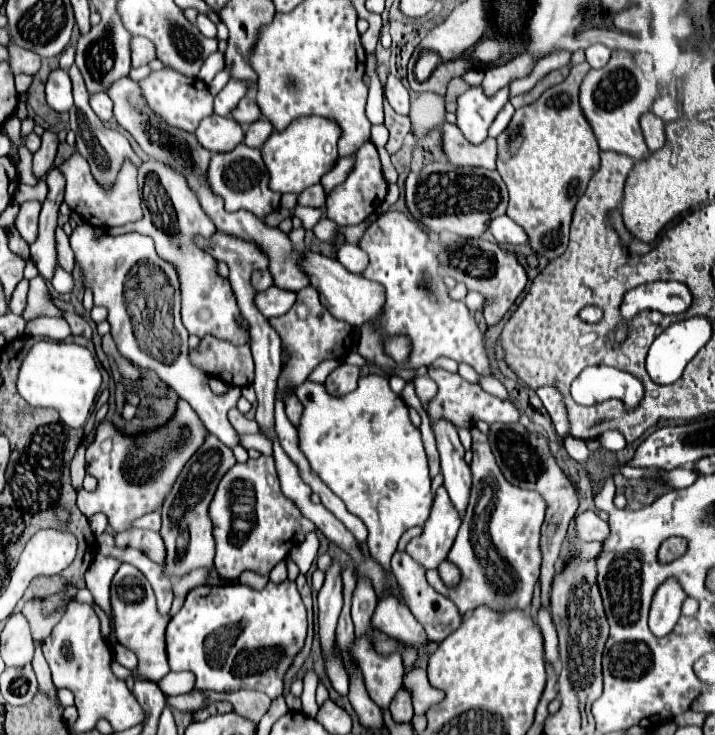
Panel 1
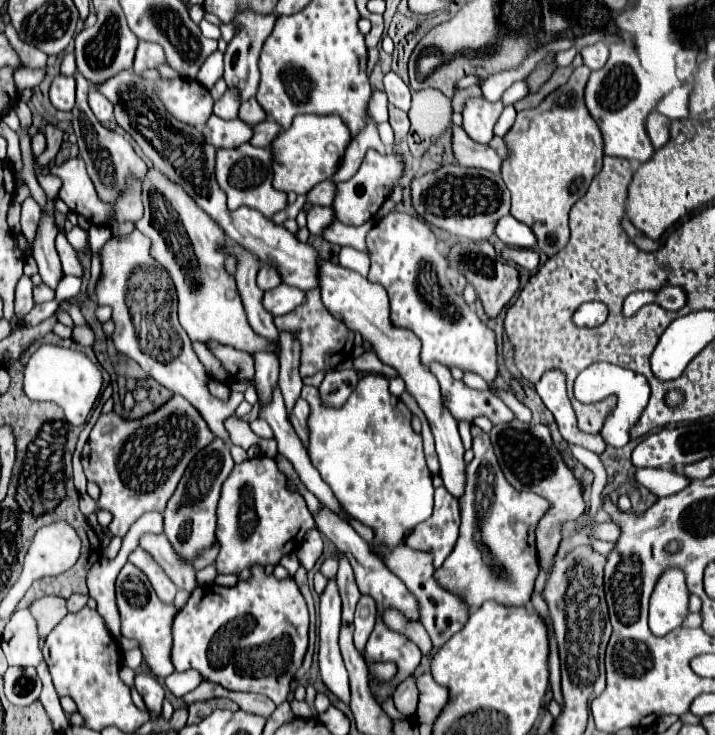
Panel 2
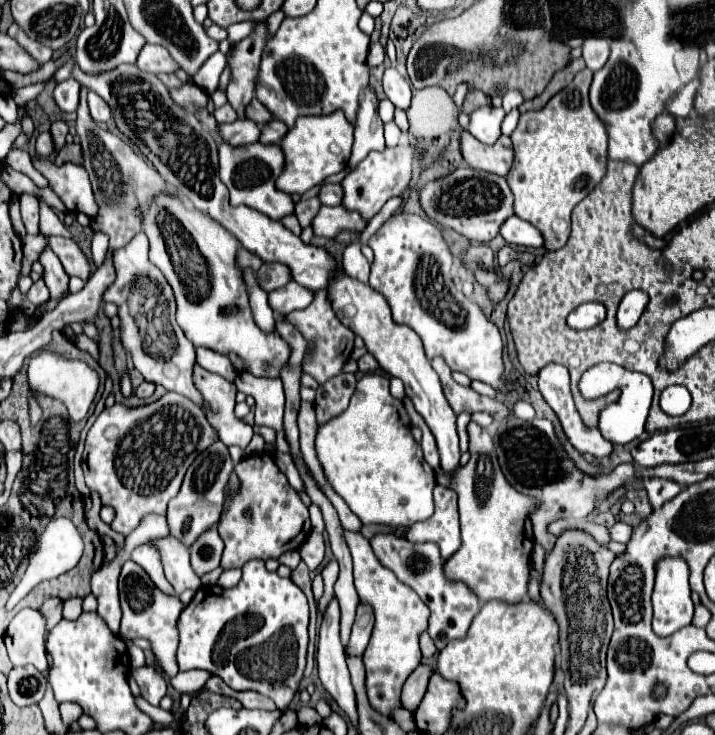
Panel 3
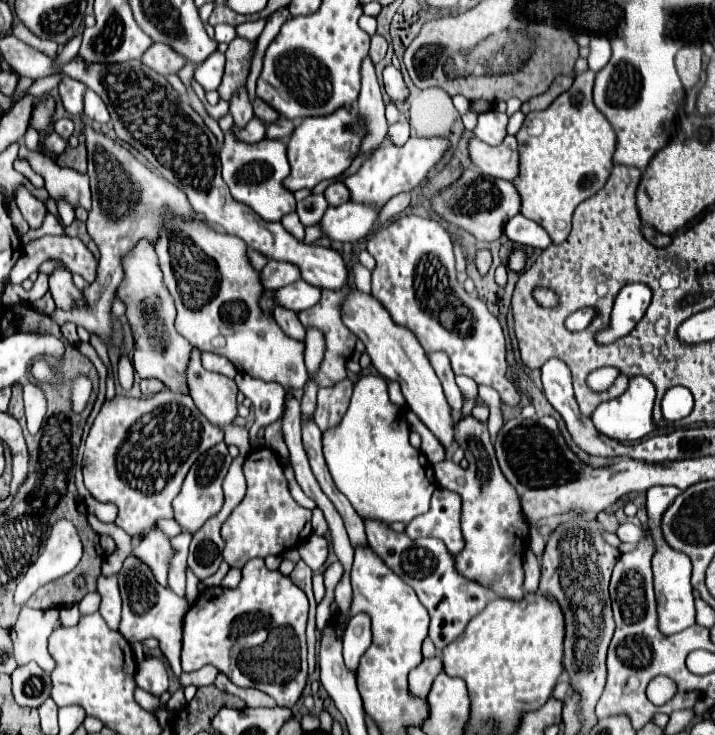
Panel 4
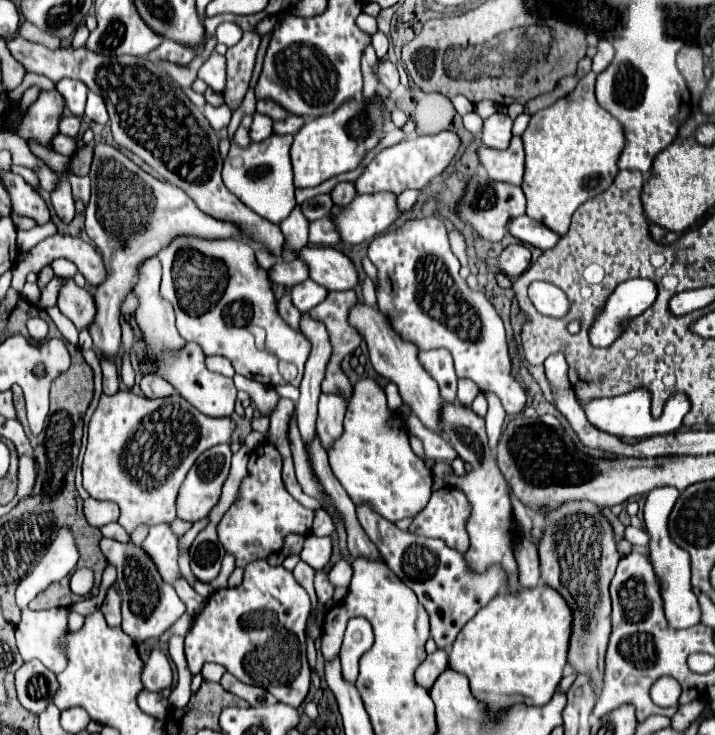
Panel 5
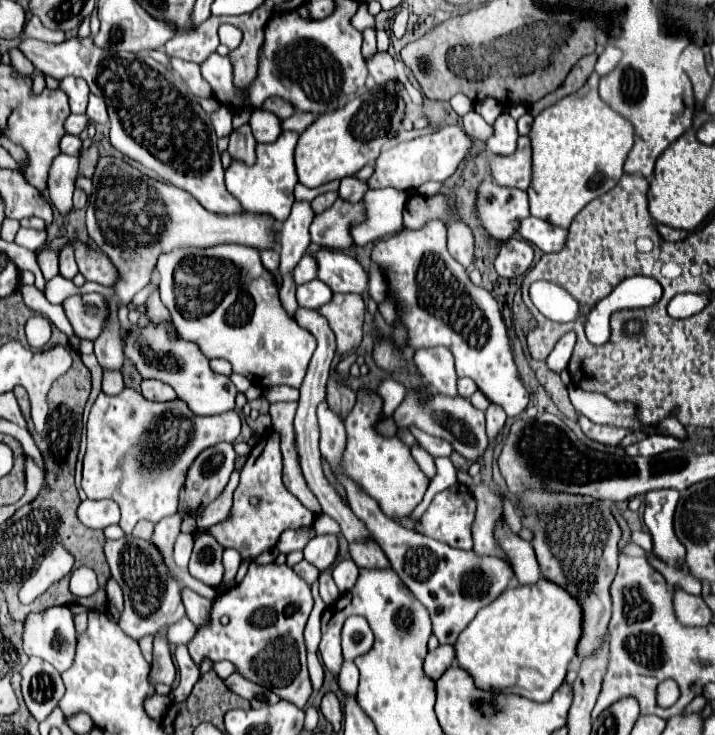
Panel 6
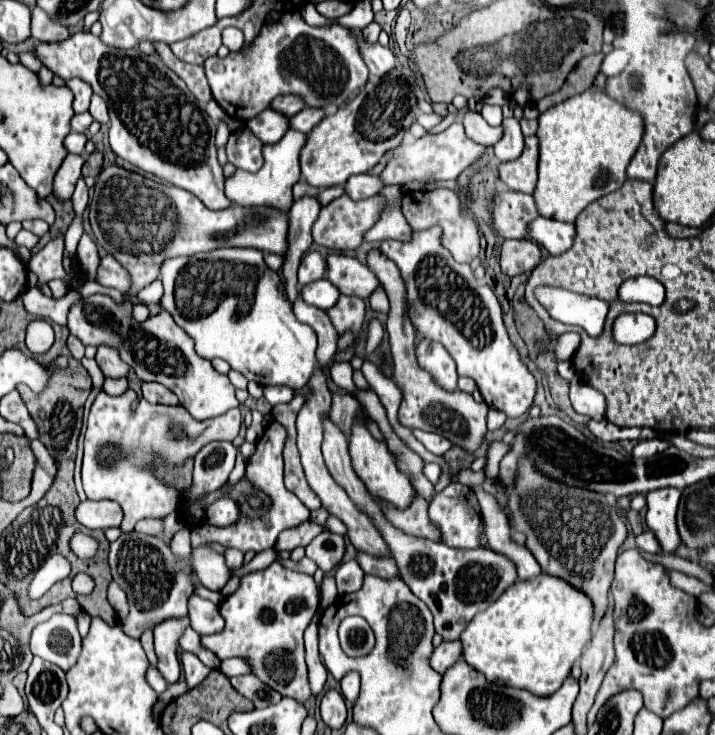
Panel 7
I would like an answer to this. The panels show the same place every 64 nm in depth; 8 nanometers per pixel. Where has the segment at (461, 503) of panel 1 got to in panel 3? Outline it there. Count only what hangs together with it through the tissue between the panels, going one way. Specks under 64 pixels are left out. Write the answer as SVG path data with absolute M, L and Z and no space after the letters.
M338 272L332 276L332 280L326 286L328 292L328 302L332 310L336 312L338 320L348 326L356 336L360 336L368 348L368 352L378 360L378 364L390 374L396 376L404 382L406 386L406 396L412 398L416 410L424 416L428 428L432 430L438 452L440 452L440 466L442 470L452 476L454 470L460 466L460 446L458 446L458 432L456 432L456 414L452 408L448 408L448 402L444 400L442 386L438 382L436 372L430 366L430 360L424 356L422 340L420 336L408 328L408 326L398 326L392 320L390 306L384 300L384 296L374 290L370 284L364 284L346 272Z

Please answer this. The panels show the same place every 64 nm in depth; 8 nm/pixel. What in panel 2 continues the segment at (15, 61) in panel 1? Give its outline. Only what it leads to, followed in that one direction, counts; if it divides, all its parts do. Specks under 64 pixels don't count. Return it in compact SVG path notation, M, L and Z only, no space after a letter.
M10 24L6 26L4 34L6 34L10 46L16 50L22 68L44 68L44 66L46 66L46 58L48 58L48 56L44 56L44 52L40 52L38 48L32 48L32 46L24 44L22 40L18 40L16 30L14 30Z

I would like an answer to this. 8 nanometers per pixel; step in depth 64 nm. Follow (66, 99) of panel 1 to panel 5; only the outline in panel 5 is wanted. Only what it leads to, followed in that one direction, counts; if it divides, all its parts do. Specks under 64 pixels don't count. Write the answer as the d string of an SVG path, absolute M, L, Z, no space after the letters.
M64 78L56 84L56 90L62 94L66 106L70 108L70 112L74 116L82 116L84 114L84 104L86 104L86 94L88 88L80 82L80 80L72 80L72 78Z

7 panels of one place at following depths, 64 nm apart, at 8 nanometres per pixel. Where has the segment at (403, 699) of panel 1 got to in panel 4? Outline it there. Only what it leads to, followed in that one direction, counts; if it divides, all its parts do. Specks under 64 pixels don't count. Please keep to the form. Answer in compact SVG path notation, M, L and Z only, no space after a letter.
M440 656L426 658L422 664L418 664L410 676L408 676L408 692L414 698L426 698L428 688L432 686L432 680L442 672L440 668Z

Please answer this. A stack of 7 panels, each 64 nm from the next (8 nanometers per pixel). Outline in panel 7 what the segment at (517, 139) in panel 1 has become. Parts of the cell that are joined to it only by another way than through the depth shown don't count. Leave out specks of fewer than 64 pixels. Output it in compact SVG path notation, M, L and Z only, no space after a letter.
M598 74L594 78L592 88L548 108L546 112L542 112L538 116L538 130L536 130L536 138L538 138L538 146L540 146L538 184L536 184L536 192L532 196L536 202L538 214L544 218L572 224L576 220L576 216L590 202L614 192L626 180L626 166L640 144L642 124L640 124L640 116L636 116L636 112L628 112L628 108L624 108L622 104L616 104L616 100L612 100L610 96L604 96L604 90L602 90L604 80L606 80L606 76Z

